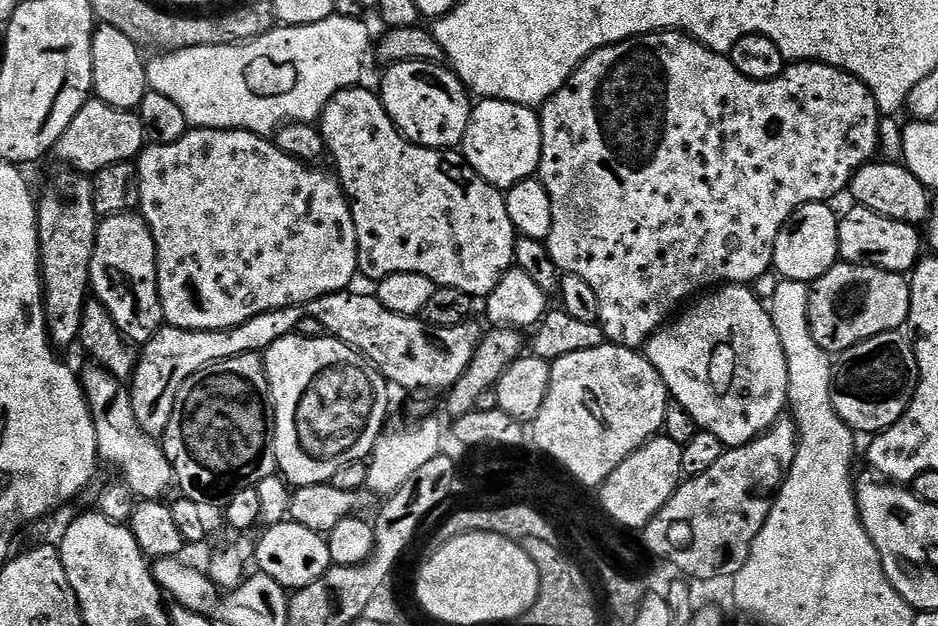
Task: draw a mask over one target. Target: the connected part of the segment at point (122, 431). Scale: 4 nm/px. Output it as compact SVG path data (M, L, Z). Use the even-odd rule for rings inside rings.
M88 362L84 369L79 369L80 385L84 391L86 402L90 406L90 414L94 422L94 434L96 435L96 454L101 461L113 464L121 472L123 483L129 491L140 500L160 500L168 492L168 487L173 487L174 477L172 467L166 458L161 441L146 436L144 430L138 426L138 420L134 418L132 409L132 394L125 386L125 383L114 377L110 372L100 367L95 362Z

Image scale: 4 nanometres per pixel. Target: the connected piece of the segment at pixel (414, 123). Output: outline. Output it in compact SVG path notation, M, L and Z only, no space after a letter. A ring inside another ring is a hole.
M407 60L391 65L385 72L378 95L386 114L406 139L422 148L441 150L455 149L463 141L474 104L468 101L470 92L463 79L451 67Z

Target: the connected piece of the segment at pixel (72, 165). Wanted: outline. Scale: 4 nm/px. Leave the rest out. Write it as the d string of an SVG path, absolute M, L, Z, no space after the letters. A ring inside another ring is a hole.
M89 98L70 126L66 126L66 133L52 152L60 161L68 163L65 165L69 169L94 174L106 166L135 161L145 147L143 122L135 111L115 108L98 98Z

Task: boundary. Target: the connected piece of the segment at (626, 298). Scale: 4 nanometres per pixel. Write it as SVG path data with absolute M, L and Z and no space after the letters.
M669 30L666 32L651 32L645 36L633 36L630 40L623 40L617 44L606 46L602 50L594 50L594 54L587 56L585 60L574 70L574 74L561 83L555 89L552 97L539 109L540 129L542 130L542 154L540 155L540 167L538 178L546 186L550 194L550 206L554 214L554 222L550 226L550 234L546 241L550 258L560 269L561 273L586 278L590 282L594 294L598 294L598 310L600 311L599 325L604 330L604 335L613 344L620 344L624 348L643 349L655 332L664 327L666 321L673 315L672 311L679 306L683 300L691 301L695 292L703 293L705 290L715 289L717 286L752 286L755 280L763 278L772 268L772 255L774 254L774 242L786 223L797 210L804 204L819 204L831 201L831 196L836 196L840 191L847 189L852 183L852 176L862 167L869 163L876 152L876 143L880 140L880 116L881 109L877 108L870 90L858 78L854 78L848 72L840 68L832 68L829 64L817 64L815 62L792 62L785 67L783 74L772 80L751 80L746 78L735 66L727 55L712 52L705 44L693 40L691 36L679 31Z

